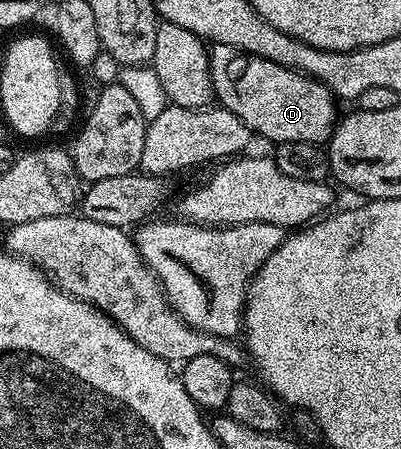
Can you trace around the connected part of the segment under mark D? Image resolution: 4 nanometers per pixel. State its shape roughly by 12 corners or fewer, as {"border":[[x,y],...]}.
{"border":[[211,43],[218,106],[275,145],[323,145],[337,99],[321,81]]}

